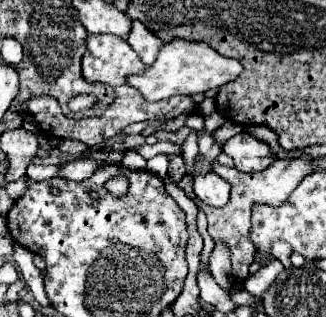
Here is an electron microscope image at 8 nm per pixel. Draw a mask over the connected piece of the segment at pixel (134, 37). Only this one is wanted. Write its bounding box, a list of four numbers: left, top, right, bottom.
[128,20,162,66]

